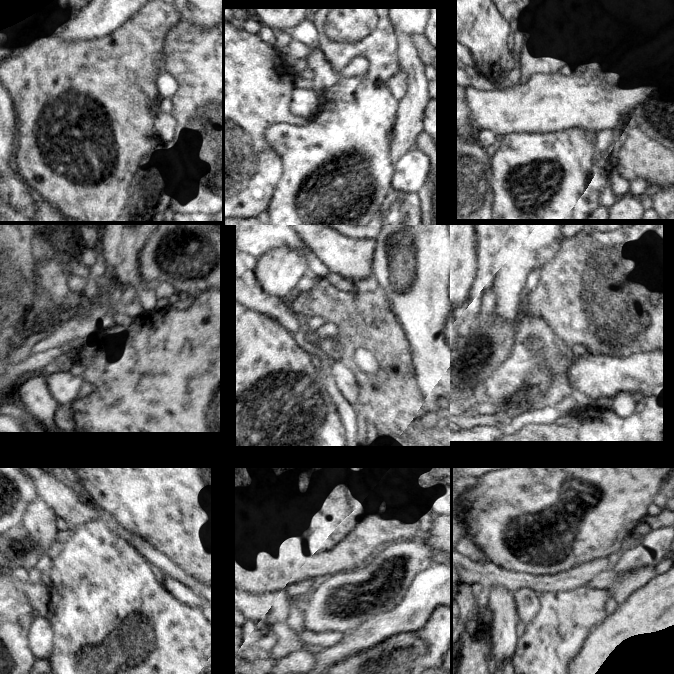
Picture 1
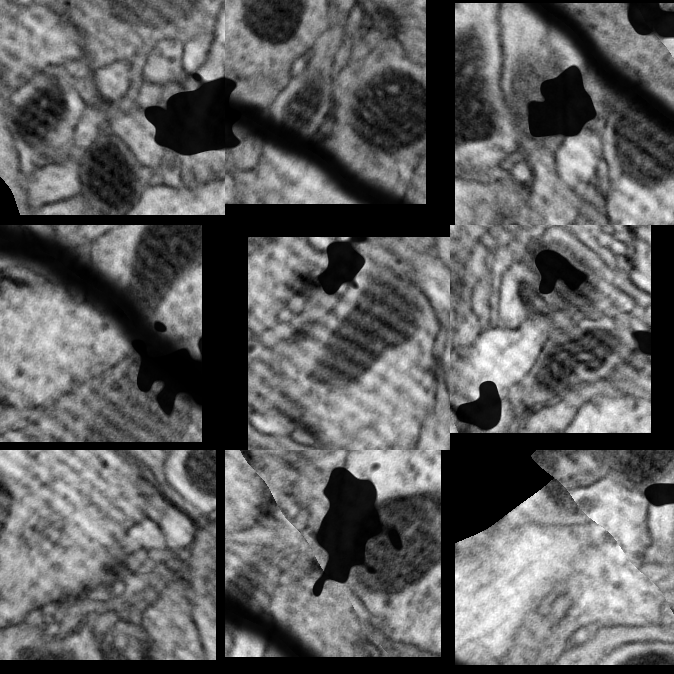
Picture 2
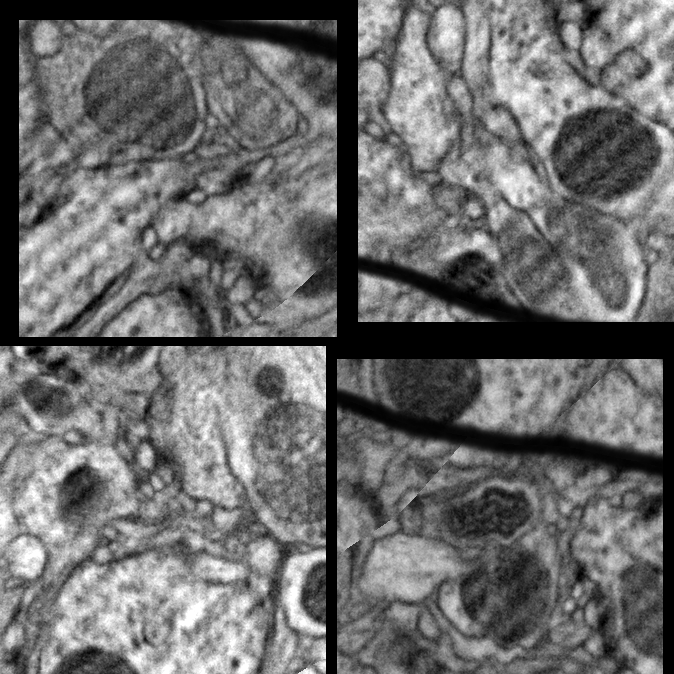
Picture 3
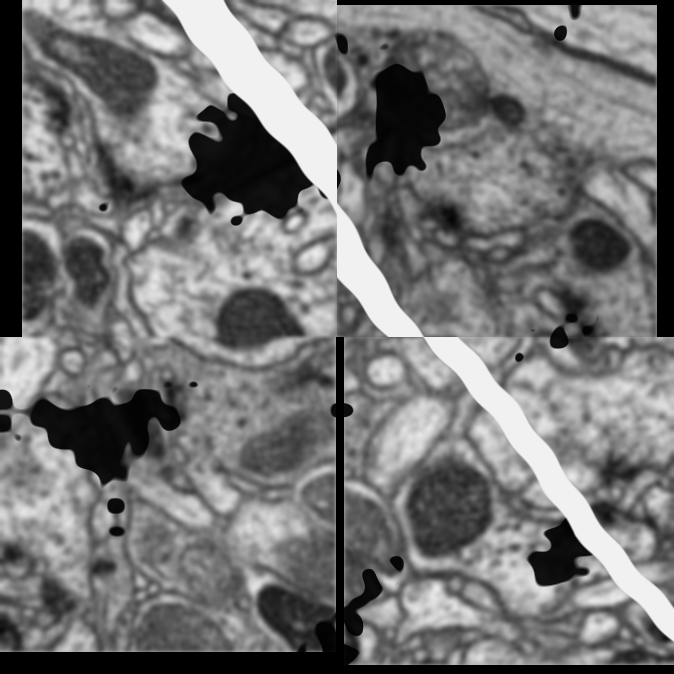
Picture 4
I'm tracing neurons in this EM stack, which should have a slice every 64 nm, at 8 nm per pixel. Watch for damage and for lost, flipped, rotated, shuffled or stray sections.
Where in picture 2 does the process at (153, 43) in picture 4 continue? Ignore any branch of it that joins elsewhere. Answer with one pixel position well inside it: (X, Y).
(444, 292)

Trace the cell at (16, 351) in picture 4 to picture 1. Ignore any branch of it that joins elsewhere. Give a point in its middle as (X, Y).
(439, 582)

